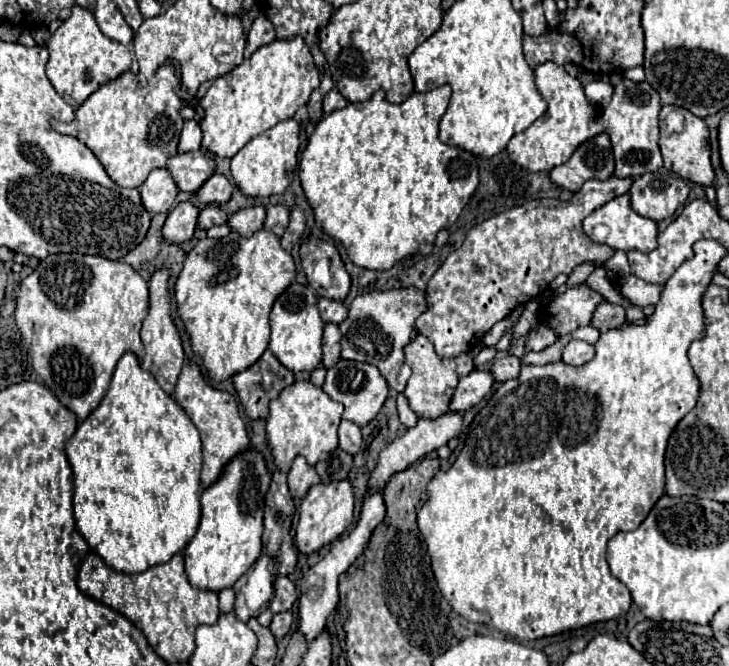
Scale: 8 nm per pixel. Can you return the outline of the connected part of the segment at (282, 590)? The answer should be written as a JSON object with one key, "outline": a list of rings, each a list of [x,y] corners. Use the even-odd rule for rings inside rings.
{"outline":[[[281,577],[275,581],[275,597],[269,605],[269,609],[273,613],[281,613],[281,611],[291,611],[293,603],[297,601],[297,591],[293,581],[289,581],[287,577]]]}

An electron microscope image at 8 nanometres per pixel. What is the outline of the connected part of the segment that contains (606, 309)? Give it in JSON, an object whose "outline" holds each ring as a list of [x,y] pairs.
{"outline":[[[601,301],[601,305],[597,305],[597,309],[595,309],[595,315],[593,315],[591,325],[597,327],[601,333],[605,333],[609,329],[621,327],[625,321],[627,319],[625,319],[623,305],[615,305],[615,303],[609,303],[609,301]]]}

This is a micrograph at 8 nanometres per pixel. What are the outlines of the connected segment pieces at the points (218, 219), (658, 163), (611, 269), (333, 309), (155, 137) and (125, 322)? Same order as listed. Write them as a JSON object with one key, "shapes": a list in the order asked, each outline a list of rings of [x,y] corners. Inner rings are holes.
{"shapes":[[[[207,205],[201,213],[199,213],[199,221],[197,225],[201,229],[211,229],[213,225],[221,225],[221,223],[227,223],[229,215],[219,207],[219,205]]],[[[623,77],[613,91],[611,103],[603,111],[603,123],[611,137],[613,155],[615,155],[615,175],[617,177],[639,177],[649,171],[657,171],[663,167],[663,159],[659,153],[659,95],[647,83],[635,83]]],[[[615,251],[615,254],[604,264],[610,279],[625,278],[631,274],[627,254],[624,251]]],[[[319,297],[319,311],[325,323],[341,323],[347,317],[347,307],[341,301]]],[[[171,65],[159,67],[157,73],[145,85],[139,85],[137,73],[125,71],[119,77],[115,77],[113,81],[107,81],[105,85],[101,85],[95,93],[91,93],[89,99],[81,107],[77,107],[75,121],[63,123],[63,121],[53,119],[51,127],[57,133],[75,135],[79,141],[83,141],[97,155],[97,159],[103,163],[105,171],[117,185],[139,187],[147,179],[151,169],[165,167],[167,159],[177,155],[179,135],[181,135],[181,127],[183,127],[183,117],[181,117],[183,101],[177,95],[177,85],[179,85],[179,81],[175,79]]],[[[57,253],[39,261],[31,275],[21,281],[15,307],[15,323],[29,347],[29,361],[45,385],[83,421],[107,393],[113,369],[125,351],[133,351],[139,359],[145,349],[141,345],[141,325],[149,311],[147,281],[127,263],[105,257],[79,253]]]]}

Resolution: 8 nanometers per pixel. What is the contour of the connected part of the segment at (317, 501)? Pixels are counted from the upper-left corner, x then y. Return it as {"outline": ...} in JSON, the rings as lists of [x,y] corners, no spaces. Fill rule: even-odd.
{"outline":[[[349,479],[329,483],[329,485],[325,483],[313,485],[299,509],[299,525],[295,535],[297,549],[309,555],[313,551],[319,551],[333,539],[337,539],[353,523],[353,511],[355,511],[355,497],[353,497],[353,485]]]}

